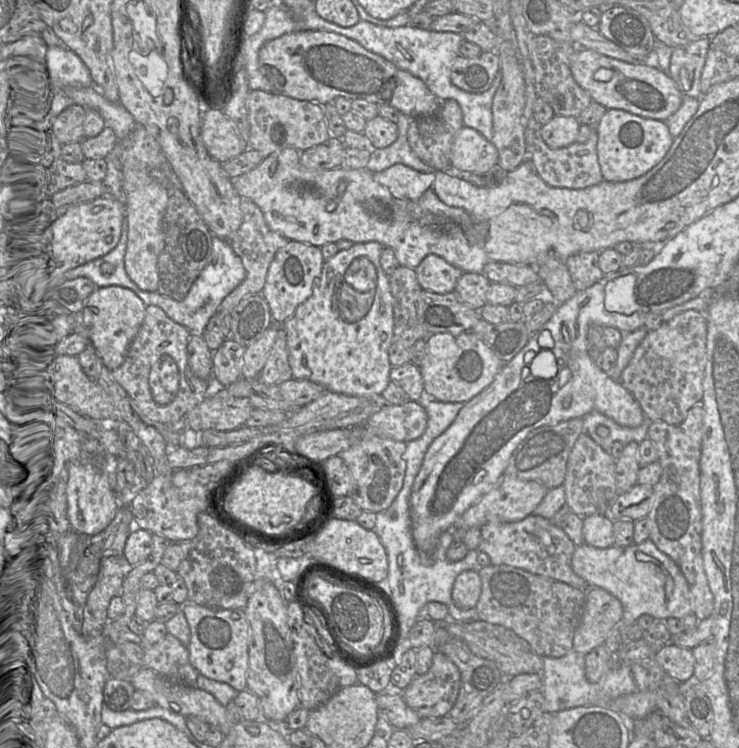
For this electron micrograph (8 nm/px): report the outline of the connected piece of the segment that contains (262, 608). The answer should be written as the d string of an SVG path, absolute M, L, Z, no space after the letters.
M256 579L244 612L249 622L247 689L259 698L265 718L286 721L290 713L301 707L300 675L288 627L287 603L272 582Z

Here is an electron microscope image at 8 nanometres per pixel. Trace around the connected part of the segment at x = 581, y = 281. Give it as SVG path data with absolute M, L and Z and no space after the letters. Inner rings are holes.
M580 252L565 262L577 291L583 291L604 277L599 267L599 252Z

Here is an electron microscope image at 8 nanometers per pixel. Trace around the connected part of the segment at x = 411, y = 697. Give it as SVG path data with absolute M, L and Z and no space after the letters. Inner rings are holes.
M435 650L428 671L416 675L402 691L402 697L421 719L446 716L458 698L460 682L457 666Z

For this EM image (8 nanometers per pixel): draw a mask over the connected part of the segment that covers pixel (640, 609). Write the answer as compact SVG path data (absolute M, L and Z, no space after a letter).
M650 539L627 547L613 545L602 549L586 544L576 546L571 567L590 587L602 588L621 602L623 617L619 628L622 643L632 642L627 640L627 629L642 615L650 615L656 620L665 621L668 618L682 620L693 613L689 586L680 568Z

